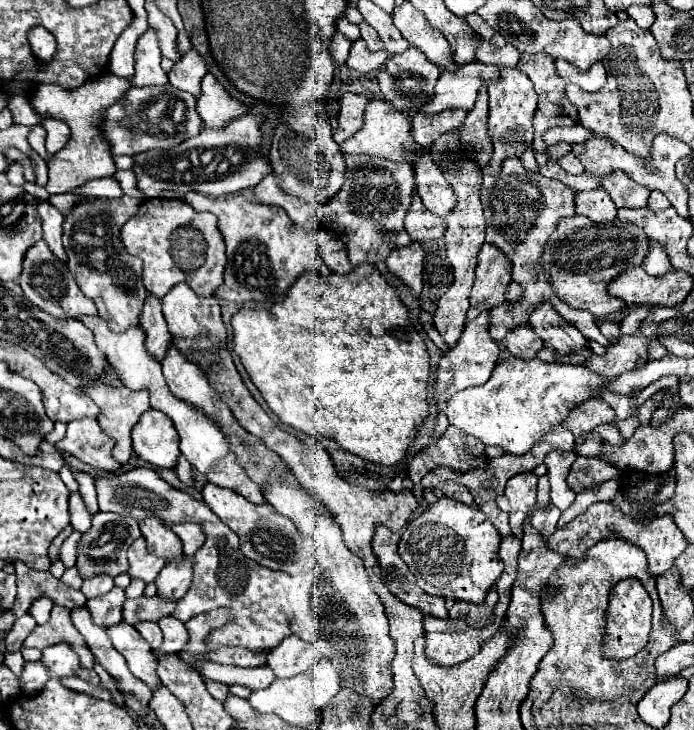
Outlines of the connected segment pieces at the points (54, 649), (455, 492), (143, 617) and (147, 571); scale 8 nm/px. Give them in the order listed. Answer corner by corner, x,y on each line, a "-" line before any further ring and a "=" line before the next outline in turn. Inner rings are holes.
65,643
46,647
42,663
48,671
50,679
74,676
91,682
93,685
100,683
100,678
95,671
87,671
80,663
78,655
=
442,483
434,491
426,491
424,497
426,497
426,503
432,503
432,499
436,499
436,497
448,497
448,499
460,501
464,505
472,505
474,503
470,491
466,487
462,487
462,485
458,485
458,483
=
158,595
126,600
123,604
123,620
128,625
136,625
141,621
158,621
164,615
171,615
176,605
177,601
170,601
=
138,537
132,543
132,547
128,549
128,561
130,561
128,575
136,577
136,579
142,579
146,583
154,581
158,577
158,573
162,571
162,567
164,567
162,559
158,559
156,555
146,551
144,537

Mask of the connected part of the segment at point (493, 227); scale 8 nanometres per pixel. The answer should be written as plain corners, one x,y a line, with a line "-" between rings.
506,159
502,163
500,175
490,175
484,177
482,185
482,205
484,205
484,217
488,223
486,229
486,243
492,243
494,247
500,247
504,255
512,261
512,281
522,285
522,295
516,303
502,303
492,309
492,325
490,325
490,335
496,341
502,341
508,331
512,331
518,325
526,325
532,311
544,301
550,301
566,321
572,321
586,339
594,339
602,345
604,335
594,323
594,317
584,311
584,309
574,309
561,301
552,291
552,285
548,283
548,275
544,275
544,269
540,269
542,261
542,251
544,245
548,243
548,237
552,231
558,227
560,219
568,219
574,213
574,197
576,193
568,187
564,187
558,181
550,181
542,175
530,173
522,167
520,159

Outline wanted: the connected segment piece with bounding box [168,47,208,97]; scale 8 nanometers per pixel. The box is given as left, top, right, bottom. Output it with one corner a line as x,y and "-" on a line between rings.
190,47
184,59
172,67
168,77
170,77
170,85
174,85
176,89
184,89
200,97
200,83
206,73
208,73
208,67
206,67
204,57
194,47

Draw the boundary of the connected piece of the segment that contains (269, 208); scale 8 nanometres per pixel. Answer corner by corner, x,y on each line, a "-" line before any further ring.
186,193
184,203
188,203
194,211
210,211
218,217
218,229
222,233
224,245
226,245
226,269
224,269
224,283
216,291
218,297
226,301
234,301
238,305
242,303
278,303
284,299
286,291
290,285
302,275
308,273
314,259
318,257
318,249
314,243
314,237
304,231
302,227
294,225
286,211
278,205
264,205
254,199
246,199
246,195
232,195
232,197
220,197
220,199
210,199
206,195
196,195
196,193

